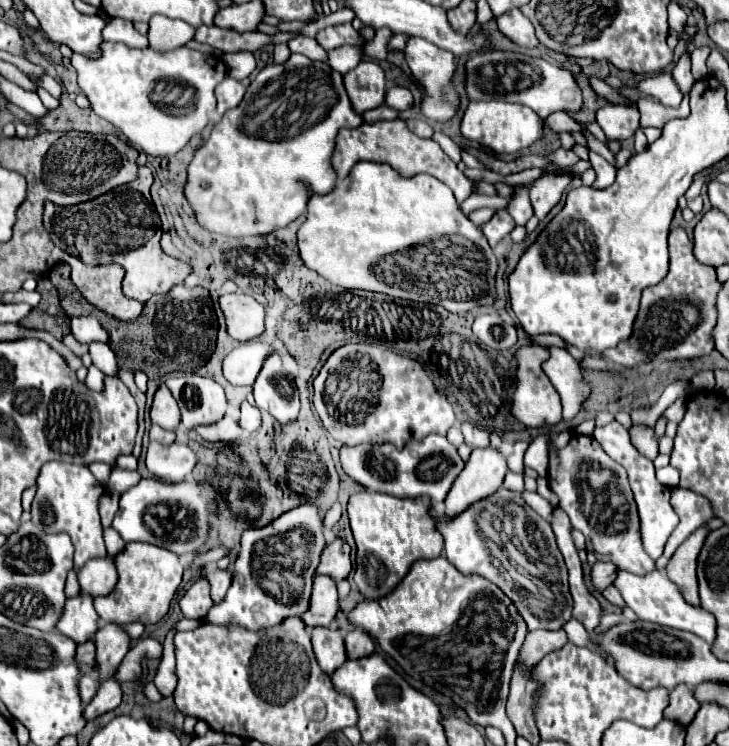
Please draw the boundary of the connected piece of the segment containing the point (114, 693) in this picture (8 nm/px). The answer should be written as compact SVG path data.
M106 679L106 681L102 681L96 697L86 705L84 715L90 721L90 719L94 719L94 717L98 717L110 709L116 709L120 703L122 703L120 683L114 679Z

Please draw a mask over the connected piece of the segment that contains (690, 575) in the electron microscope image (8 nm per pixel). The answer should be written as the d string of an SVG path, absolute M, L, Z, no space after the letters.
M710 527L696 529L674 553L666 567L666 575L674 581L684 595L684 599L692 605L698 605L698 577L696 577L696 559L700 555L700 547L704 547L704 539L708 537Z

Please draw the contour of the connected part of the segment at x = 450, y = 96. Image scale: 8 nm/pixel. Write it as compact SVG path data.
M408 37L406 47L404 47L404 57L412 71L414 81L418 81L426 89L426 95L422 97L422 113L430 121L446 121L446 119L454 117L454 113L458 109L458 93L452 85L456 57L450 51L444 51L444 49L436 47L434 43L428 43L422 37Z

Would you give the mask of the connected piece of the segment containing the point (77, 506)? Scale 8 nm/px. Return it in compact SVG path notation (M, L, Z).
M50 461L40 469L38 475L38 491L32 503L32 521L40 519L42 529L48 533L66 531L72 537L76 547L74 567L80 569L92 557L104 557L106 547L102 539L102 525L98 515L98 499L104 493L104 487L94 479L86 465L72 465L62 461Z

